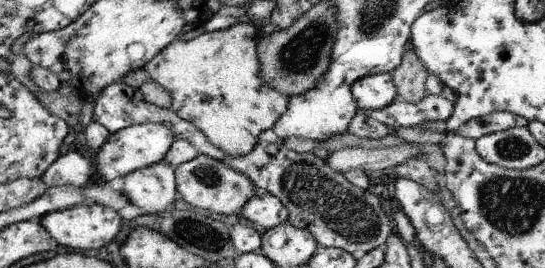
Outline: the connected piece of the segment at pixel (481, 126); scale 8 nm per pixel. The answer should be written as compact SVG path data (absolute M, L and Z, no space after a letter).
M498 112L480 117L477 120L471 120L457 134L476 142L483 136L495 132L502 132L514 127L527 127L528 125L529 122L524 117L511 112Z

